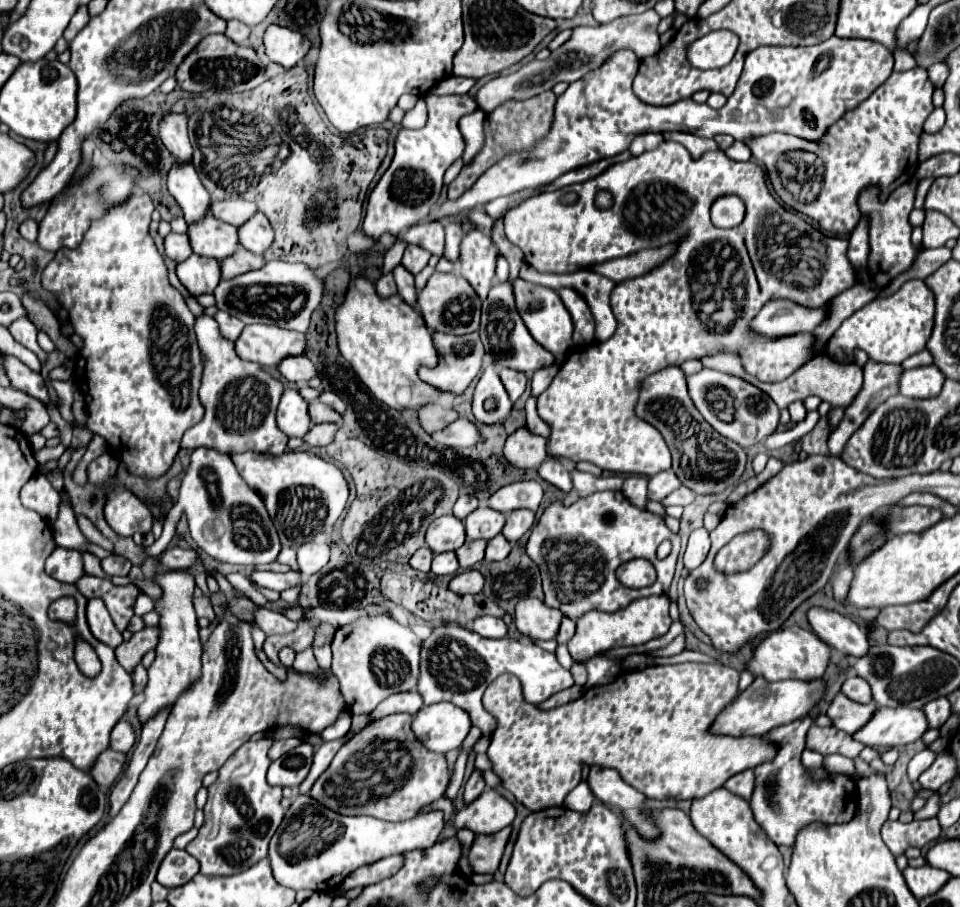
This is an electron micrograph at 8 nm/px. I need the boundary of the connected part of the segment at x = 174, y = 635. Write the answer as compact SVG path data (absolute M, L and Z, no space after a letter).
M168 571L156 577L164 595L156 599L156 611L160 613L160 643L156 647L156 659L148 669L148 685L144 689L144 703L138 707L140 723L148 723L162 709L174 707L176 699L200 677L202 643L198 637L198 623L192 605L194 577L190 571Z

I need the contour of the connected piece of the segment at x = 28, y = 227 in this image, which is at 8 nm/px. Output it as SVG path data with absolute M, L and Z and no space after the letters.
M26 219L26 221L20 225L20 233L22 233L24 239L28 239L28 241L36 241L36 235L38 235L38 225L36 225L36 221Z

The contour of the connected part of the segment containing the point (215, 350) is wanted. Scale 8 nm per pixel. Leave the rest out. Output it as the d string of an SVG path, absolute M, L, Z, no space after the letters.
M196 317L194 331L204 365L200 379L200 401L206 413L198 425L184 433L182 447L208 447L228 455L244 451L282 455L286 451L288 437L276 425L276 405L280 401L284 385L274 379L262 365L240 359L234 351L234 343L220 337L218 325L212 317Z

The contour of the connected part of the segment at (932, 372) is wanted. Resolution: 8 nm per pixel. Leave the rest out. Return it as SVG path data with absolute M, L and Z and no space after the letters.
M926 365L926 367L916 367L910 371L904 371L900 375L900 393L912 399L924 399L924 397L936 397L936 393L940 393L942 383L944 383L944 375L940 373L940 369L936 369L934 365Z

